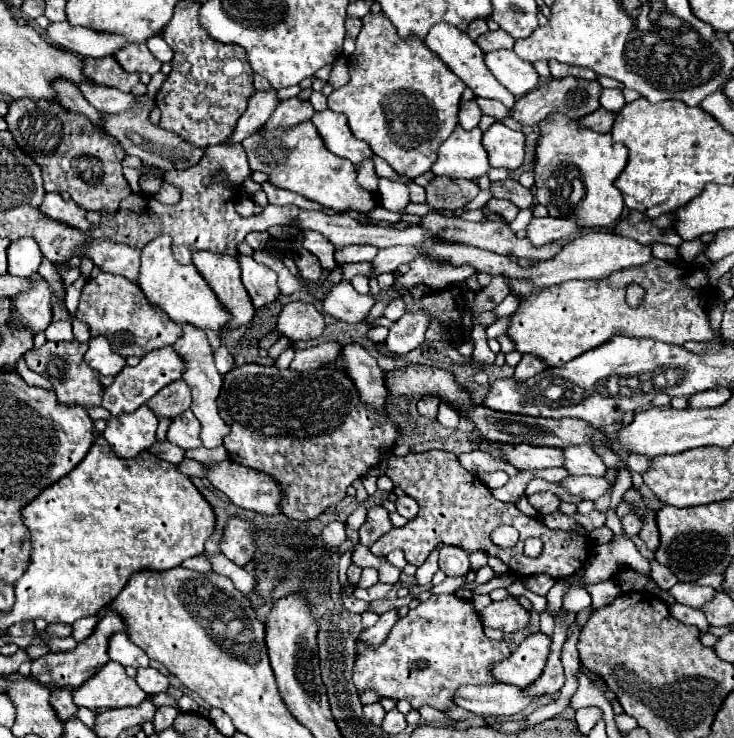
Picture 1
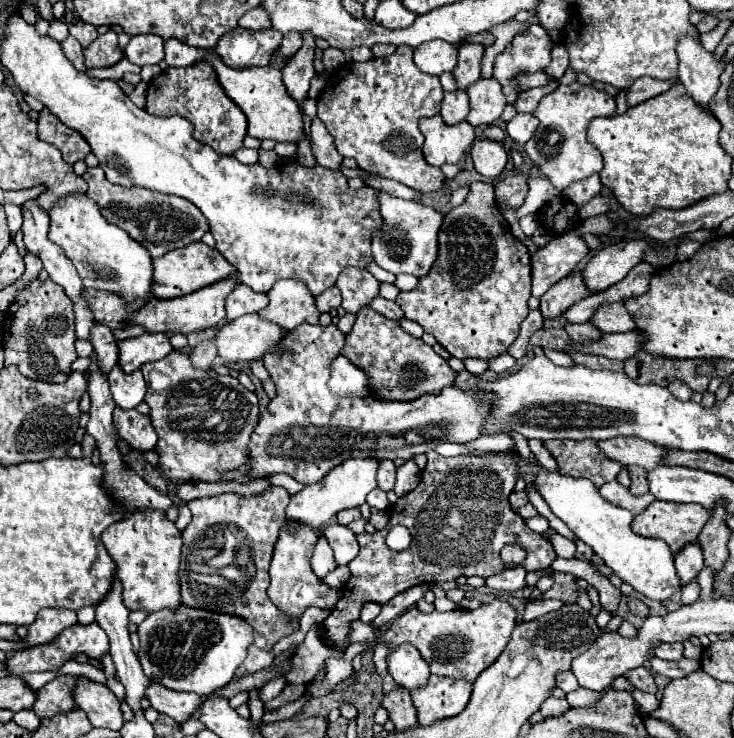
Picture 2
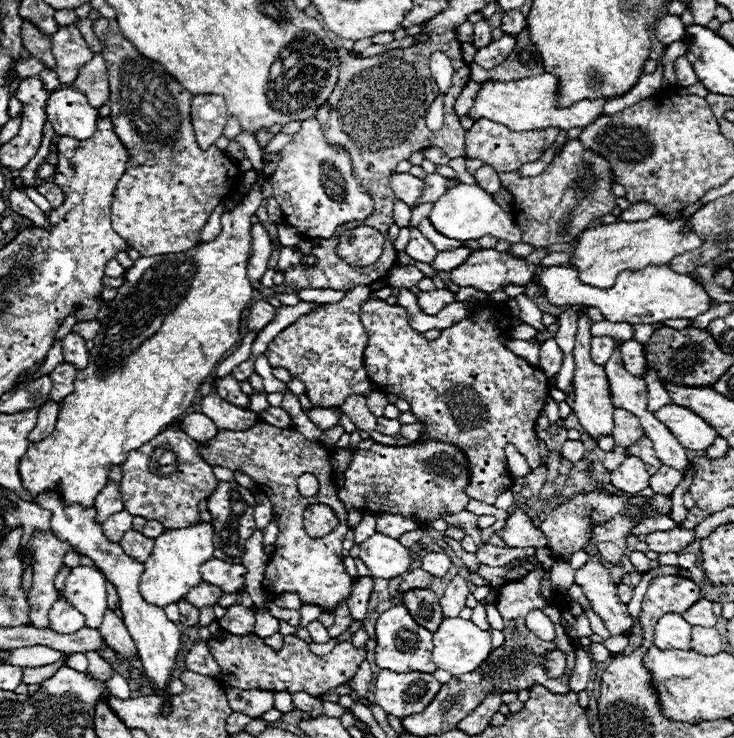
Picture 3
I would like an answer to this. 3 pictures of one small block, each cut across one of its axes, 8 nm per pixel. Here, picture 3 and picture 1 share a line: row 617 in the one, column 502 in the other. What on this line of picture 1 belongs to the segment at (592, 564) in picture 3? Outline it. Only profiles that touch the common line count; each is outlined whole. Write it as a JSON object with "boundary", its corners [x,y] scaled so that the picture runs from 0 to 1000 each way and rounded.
{"boundary":[[[692,808],[681,816],[670,816],[654,829],[657,846],[678,851],[684,856],[703,856],[719,848],[722,832],[708,821],[708,816],[700,808]]]}

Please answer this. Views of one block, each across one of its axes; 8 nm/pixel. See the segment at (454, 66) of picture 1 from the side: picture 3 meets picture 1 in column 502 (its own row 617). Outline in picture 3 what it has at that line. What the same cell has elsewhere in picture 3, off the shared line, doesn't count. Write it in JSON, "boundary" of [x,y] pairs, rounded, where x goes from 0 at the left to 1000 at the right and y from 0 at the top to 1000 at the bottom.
{"boundary":[[[98,770],[90,783],[90,794],[84,797],[84,805],[104,827],[117,835],[120,851],[134,851],[139,846],[142,829],[147,827],[147,805],[144,783],[134,770]]]}

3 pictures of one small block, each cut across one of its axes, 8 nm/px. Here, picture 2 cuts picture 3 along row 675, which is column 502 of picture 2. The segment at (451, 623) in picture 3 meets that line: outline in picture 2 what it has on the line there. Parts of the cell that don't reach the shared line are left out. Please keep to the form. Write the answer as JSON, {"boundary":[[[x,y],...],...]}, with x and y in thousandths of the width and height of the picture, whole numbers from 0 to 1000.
{"boundary":[[[692,607],[687,612],[635,610],[632,615],[651,618],[651,621],[668,621],[668,623],[695,623],[706,642],[725,642],[722,656],[744,678],[755,699],[760,699],[790,732],[796,732],[826,762],[826,767],[831,767],[837,778],[847,789],[858,791],[866,802],[875,802],[877,808],[902,816],[913,810],[918,799],[926,794],[926,786],[918,772],[918,751],[913,748],[910,737],[894,729],[875,729],[864,724],[858,713],[864,705],[861,694],[826,680],[817,672],[815,661],[807,656],[807,650],[768,645],[763,637],[747,637],[730,626],[711,621],[700,607]]]}

